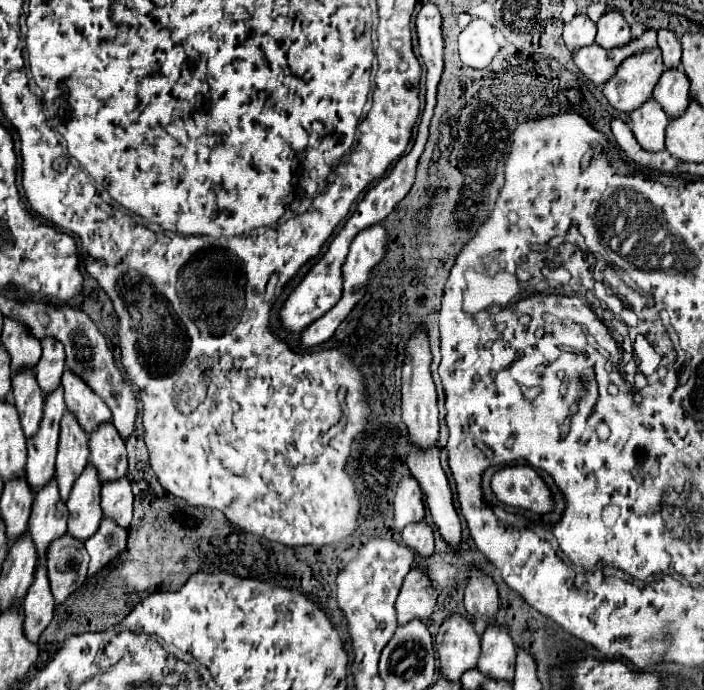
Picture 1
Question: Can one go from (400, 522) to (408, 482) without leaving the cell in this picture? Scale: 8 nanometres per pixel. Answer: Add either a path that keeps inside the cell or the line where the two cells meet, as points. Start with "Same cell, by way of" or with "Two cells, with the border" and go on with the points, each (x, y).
Same cell, by way of (406, 502)

